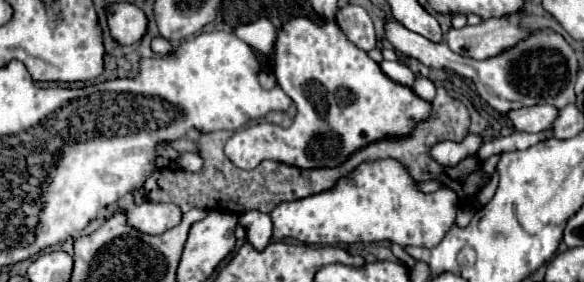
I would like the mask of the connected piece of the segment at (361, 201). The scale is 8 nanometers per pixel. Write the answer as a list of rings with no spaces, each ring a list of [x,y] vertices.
[[[371,161],[357,165],[349,177],[341,177],[333,189],[315,193],[305,199],[285,201],[273,209],[273,239],[297,239],[307,245],[339,243],[375,243],[389,241],[401,247],[419,245],[435,247],[455,225],[459,201],[453,189],[423,193],[397,161]]]

